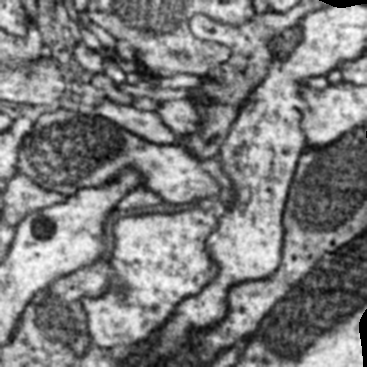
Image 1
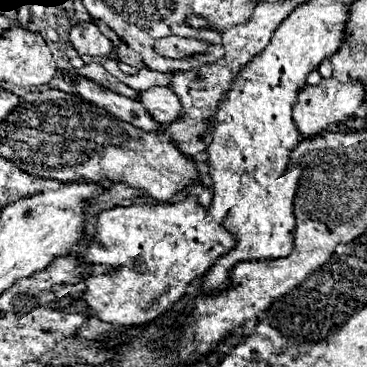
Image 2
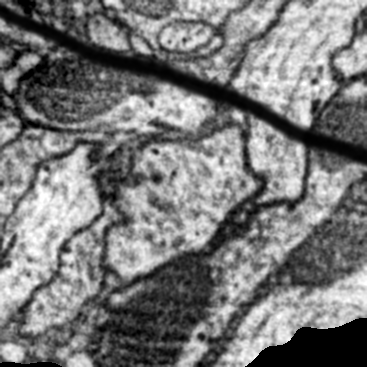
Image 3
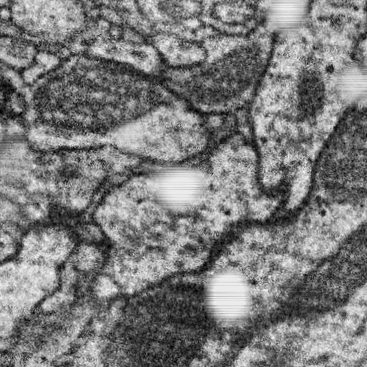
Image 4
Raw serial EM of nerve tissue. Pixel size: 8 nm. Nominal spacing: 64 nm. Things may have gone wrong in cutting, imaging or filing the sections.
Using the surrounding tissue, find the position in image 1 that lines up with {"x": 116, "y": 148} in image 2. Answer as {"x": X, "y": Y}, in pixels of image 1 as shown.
{"x": 121, "y": 157}

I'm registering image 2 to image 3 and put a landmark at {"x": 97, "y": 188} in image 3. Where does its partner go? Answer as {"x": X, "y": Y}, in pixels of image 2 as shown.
{"x": 45, "y": 246}

